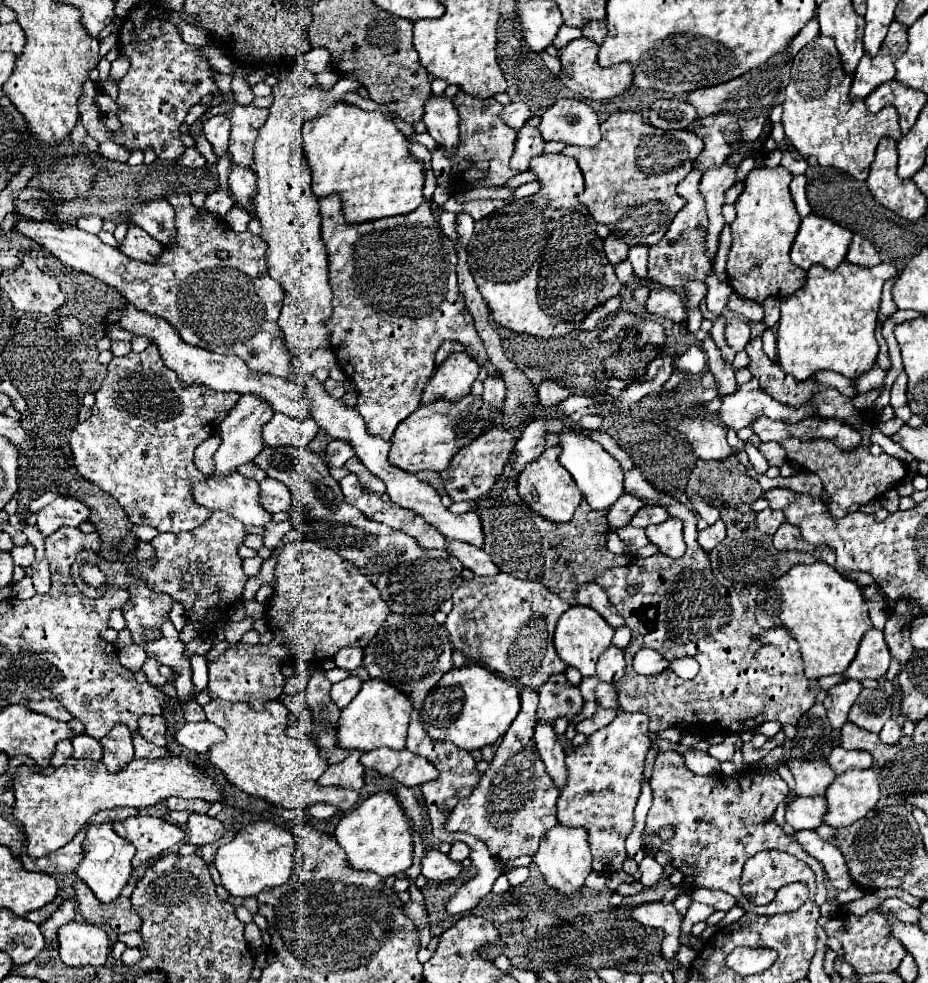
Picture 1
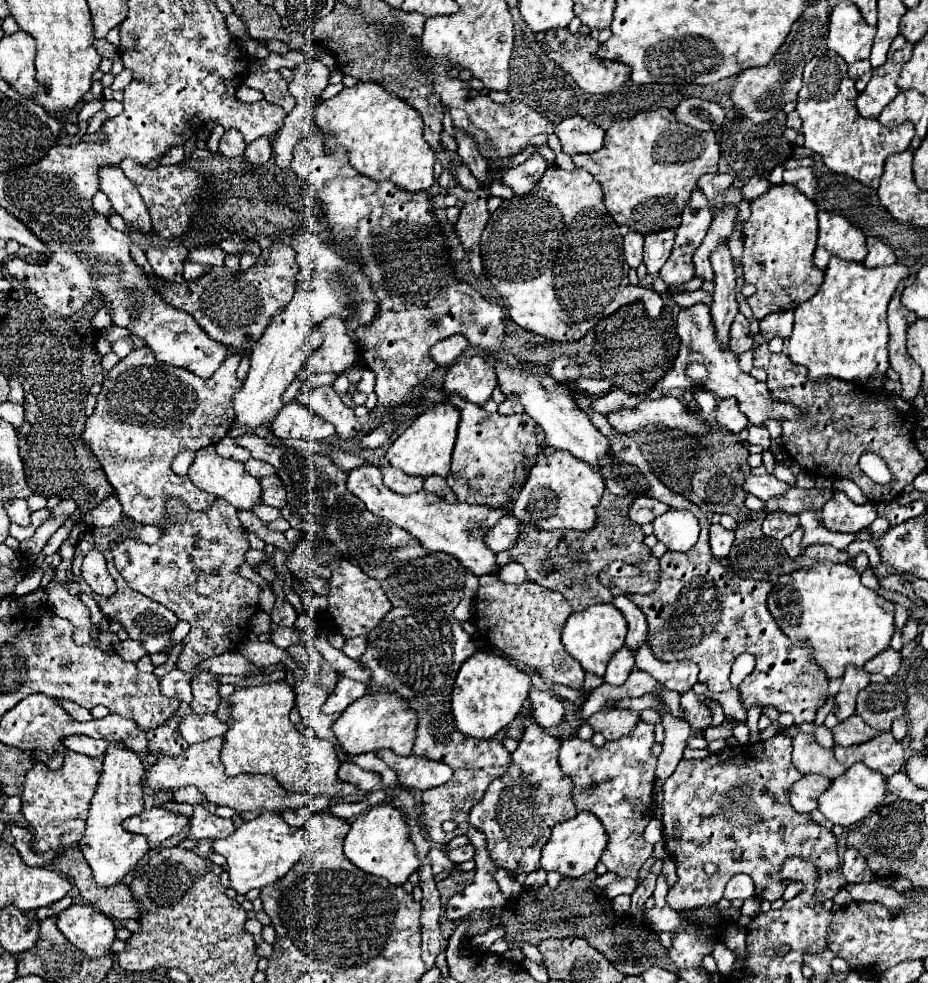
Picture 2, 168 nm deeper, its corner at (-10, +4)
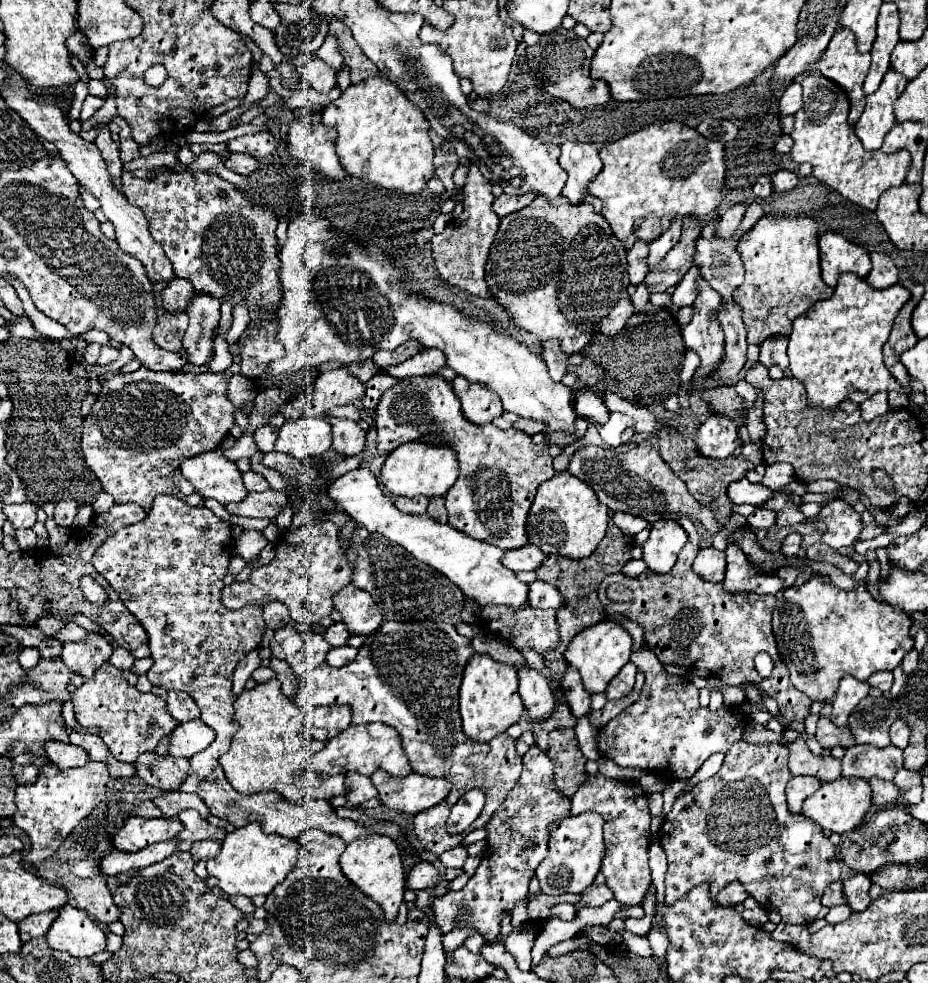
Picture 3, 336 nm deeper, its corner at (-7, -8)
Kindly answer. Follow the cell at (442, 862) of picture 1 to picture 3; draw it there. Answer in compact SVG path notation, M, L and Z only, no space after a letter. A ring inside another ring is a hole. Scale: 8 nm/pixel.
M418 861L410 873L406 875L406 889L410 891L420 891L420 889L430 889L438 881L438 871L432 863L428 861Z

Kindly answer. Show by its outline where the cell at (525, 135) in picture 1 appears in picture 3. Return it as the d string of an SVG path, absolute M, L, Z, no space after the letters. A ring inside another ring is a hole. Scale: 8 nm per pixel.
M504 193L504 195L500 195L500 197L494 201L492 211L494 211L498 217L506 217L506 215L510 215L510 213L516 213L516 211L528 207L532 199L534 199L532 193L526 193L524 197L510 197L510 195Z

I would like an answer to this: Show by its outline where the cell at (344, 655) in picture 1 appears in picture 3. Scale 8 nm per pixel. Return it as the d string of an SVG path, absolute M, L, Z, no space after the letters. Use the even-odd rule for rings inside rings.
M344 645L344 647L332 647L332 649L328 651L326 663L328 663L330 667L344 667L344 665L348 665L350 661L354 661L356 655L358 655L358 649L356 649L356 647L348 647L348 645Z

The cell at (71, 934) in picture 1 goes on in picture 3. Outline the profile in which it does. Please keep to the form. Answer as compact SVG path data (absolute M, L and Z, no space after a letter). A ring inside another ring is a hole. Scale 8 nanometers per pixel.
M64 905L46 933L48 945L72 957L90 957L106 949L106 935L84 911Z

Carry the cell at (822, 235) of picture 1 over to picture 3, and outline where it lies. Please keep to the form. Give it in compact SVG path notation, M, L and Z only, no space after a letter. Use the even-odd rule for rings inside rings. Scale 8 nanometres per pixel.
M824 233L820 237L820 265L822 279L830 287L838 283L840 273L854 273L864 279L872 269L868 251L838 233Z

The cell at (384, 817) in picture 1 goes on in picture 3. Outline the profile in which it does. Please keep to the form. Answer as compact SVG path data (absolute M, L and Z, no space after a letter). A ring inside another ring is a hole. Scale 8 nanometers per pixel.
M372 835L372 837L356 839L342 853L340 867L342 867L342 873L348 877L350 883L354 883L366 897L370 897L372 901L376 901L382 907L384 919L388 919L388 923L396 921L398 907L404 901L402 897L404 897L406 871L402 865L400 849L394 843L394 839L390 839L386 835Z

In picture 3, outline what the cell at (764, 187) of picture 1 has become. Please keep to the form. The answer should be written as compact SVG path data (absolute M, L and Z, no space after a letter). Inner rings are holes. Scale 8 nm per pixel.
M762 217L742 235L738 253L742 255L746 277L734 291L734 301L742 305L748 343L762 345L772 335L790 335L796 317L834 293L820 277L818 223L810 217Z

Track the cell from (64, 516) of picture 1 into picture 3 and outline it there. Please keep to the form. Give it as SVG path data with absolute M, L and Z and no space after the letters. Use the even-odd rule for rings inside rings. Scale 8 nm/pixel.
M18 529L16 539L18 539L18 545L20 545L22 551L36 547L36 533L32 529Z

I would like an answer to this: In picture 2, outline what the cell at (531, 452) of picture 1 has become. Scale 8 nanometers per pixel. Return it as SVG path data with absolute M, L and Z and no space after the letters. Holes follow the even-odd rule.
M529 457L523 465L519 465L515 469L515 481L511 483L511 489L509 489L507 507L499 507L499 509L491 509L487 505L467 505L467 503L459 503L459 501L447 503L441 497L437 497L429 491L423 491L423 489L419 493L411 493L411 495L397 495L383 485L381 473L375 465L361 465L357 469L351 469L349 477L347 477L347 489L353 495L357 495L373 515L383 517L383 519L391 521L393 525L409 531L429 551L451 553L465 565L465 569L469 569L477 577L481 577L487 573L497 573L495 571L495 567L497 567L495 553L483 545L483 531L493 527L503 515L507 515L513 509L513 501L519 495L519 489L523 487L523 481L525 481L525 473L535 463L537 463L537 457Z

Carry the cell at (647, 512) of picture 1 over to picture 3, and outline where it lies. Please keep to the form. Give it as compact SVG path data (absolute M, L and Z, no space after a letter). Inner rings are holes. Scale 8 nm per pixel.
M614 513L612 515L612 523L618 525L626 535L636 535L638 531L646 529L650 523L644 521L642 517L636 517L636 515L628 515L628 513Z

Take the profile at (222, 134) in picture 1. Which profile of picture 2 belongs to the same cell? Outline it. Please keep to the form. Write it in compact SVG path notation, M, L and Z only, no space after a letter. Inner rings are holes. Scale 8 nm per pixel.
M227 129L219 141L219 151L225 157L241 157L245 151L245 141L237 129Z

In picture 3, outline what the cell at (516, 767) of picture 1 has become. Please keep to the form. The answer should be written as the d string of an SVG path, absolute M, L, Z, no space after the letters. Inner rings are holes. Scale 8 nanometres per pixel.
M530 749L524 755L524 771L516 787L508 793L502 807L488 821L488 853L484 853L480 867L470 877L462 891L450 891L432 901L432 911L444 933L458 927L476 929L486 941L496 941L500 923L516 903L528 899L528 883L548 853L548 825L558 817L570 815L570 799L564 797L554 783L554 765L540 749ZM468 909L470 915L460 919L458 913Z

